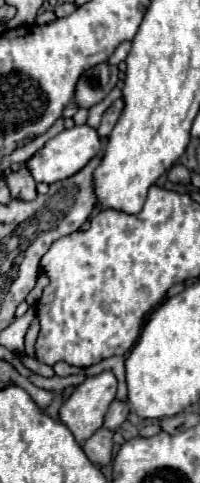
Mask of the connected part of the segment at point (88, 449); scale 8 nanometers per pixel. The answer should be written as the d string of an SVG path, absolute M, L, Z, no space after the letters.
M100 427L90 439L84 441L82 449L88 455L88 459L96 465L108 465L112 459L112 431L106 427Z

